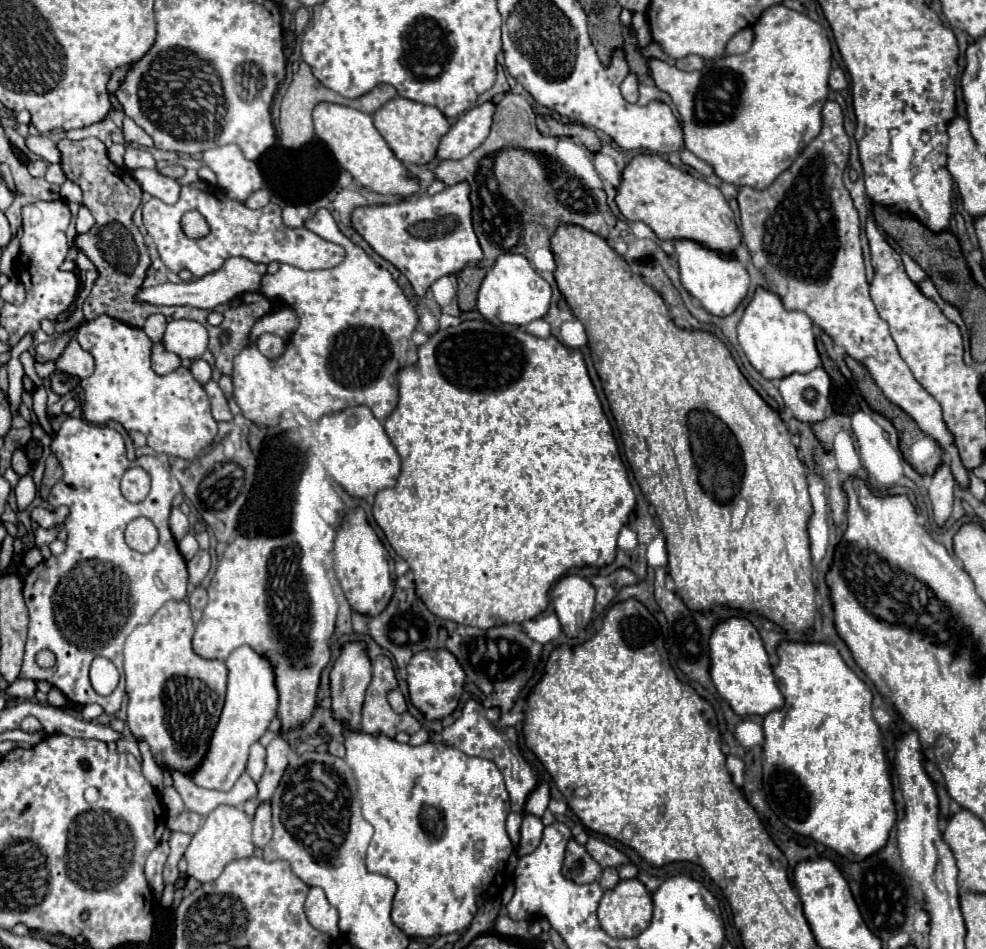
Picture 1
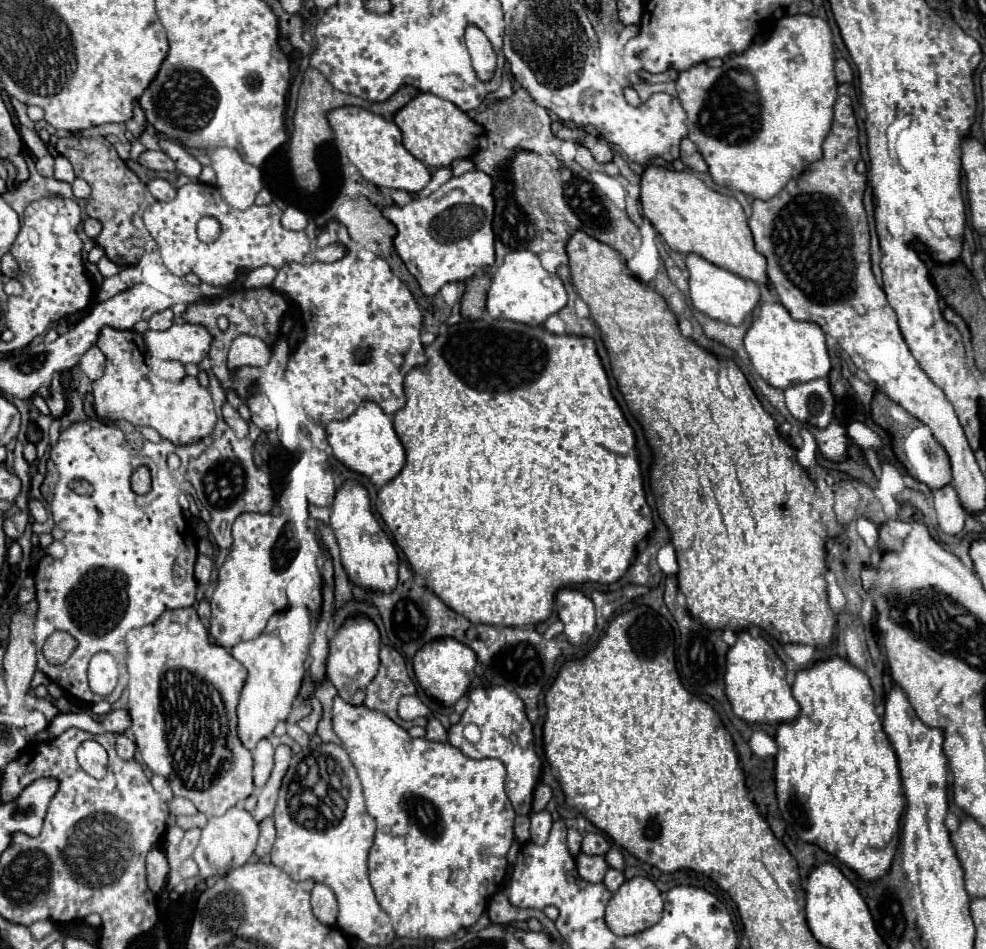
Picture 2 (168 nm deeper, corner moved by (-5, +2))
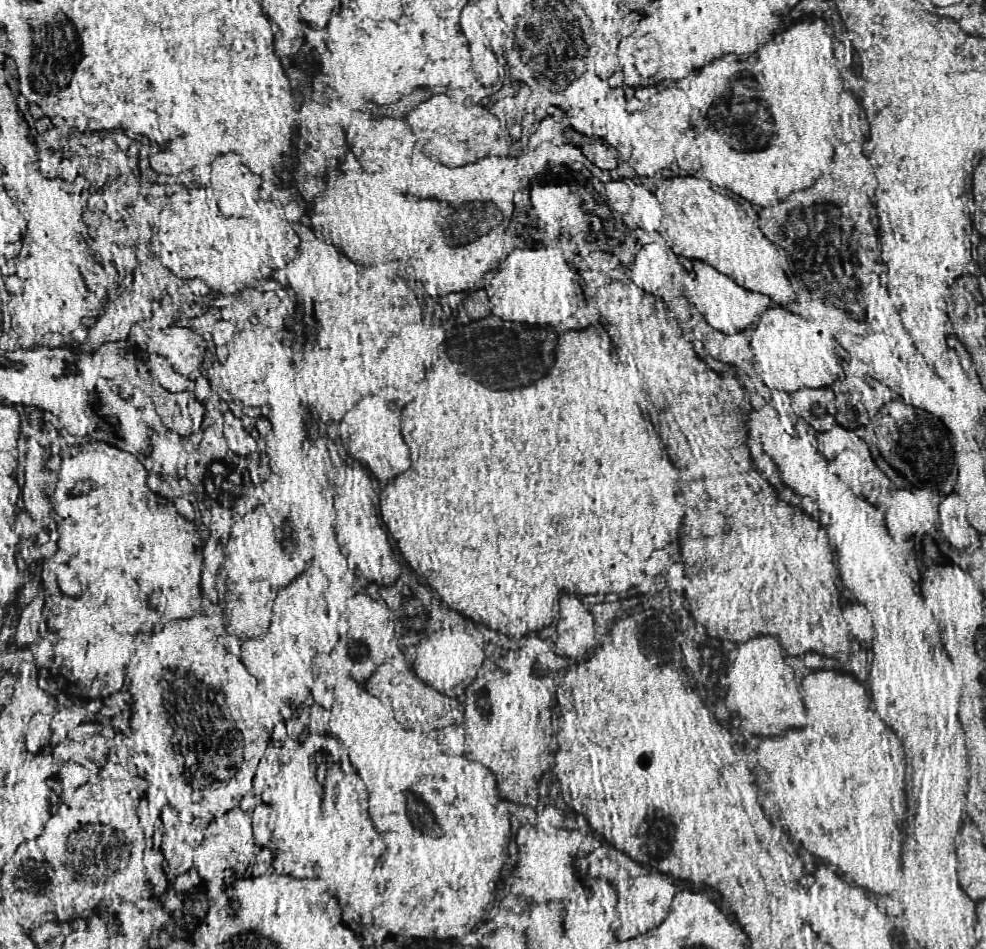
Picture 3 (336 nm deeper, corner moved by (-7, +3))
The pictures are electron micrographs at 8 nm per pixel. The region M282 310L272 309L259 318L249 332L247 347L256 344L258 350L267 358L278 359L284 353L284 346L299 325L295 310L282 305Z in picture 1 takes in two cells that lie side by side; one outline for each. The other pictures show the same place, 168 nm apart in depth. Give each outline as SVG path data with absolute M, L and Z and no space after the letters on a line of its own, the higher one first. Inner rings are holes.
M282 305L282 310L272 309L271 312L266 313L262 318L259 318L249 332L247 347L252 347L257 342L258 338L265 333L280 336L284 340L289 340L292 333L296 331L299 325L299 316L296 315L295 310Z
M265 333L258 338L255 344L264 356L274 360L278 359L278 357L284 353L284 346L286 346L286 343L287 340L280 338L280 336Z

